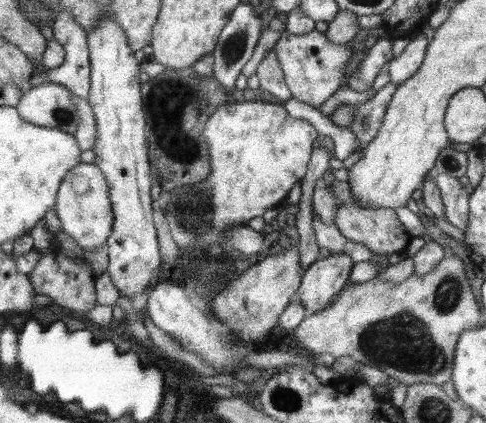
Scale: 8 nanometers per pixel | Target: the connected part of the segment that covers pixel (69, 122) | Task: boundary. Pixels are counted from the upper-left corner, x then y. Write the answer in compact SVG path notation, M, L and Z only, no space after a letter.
M52 82L30 88L20 97L16 110L24 120L32 124L58 128L72 135L80 120L80 112L70 100L68 88Z

